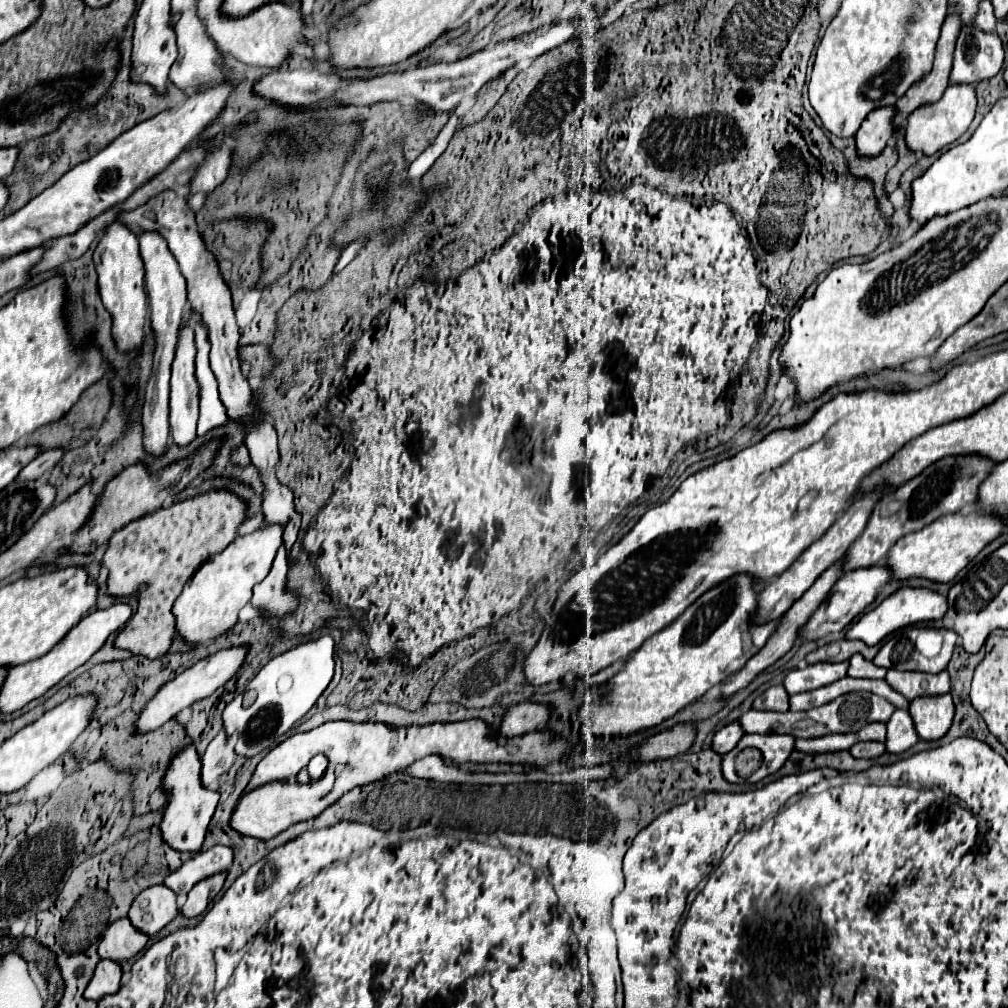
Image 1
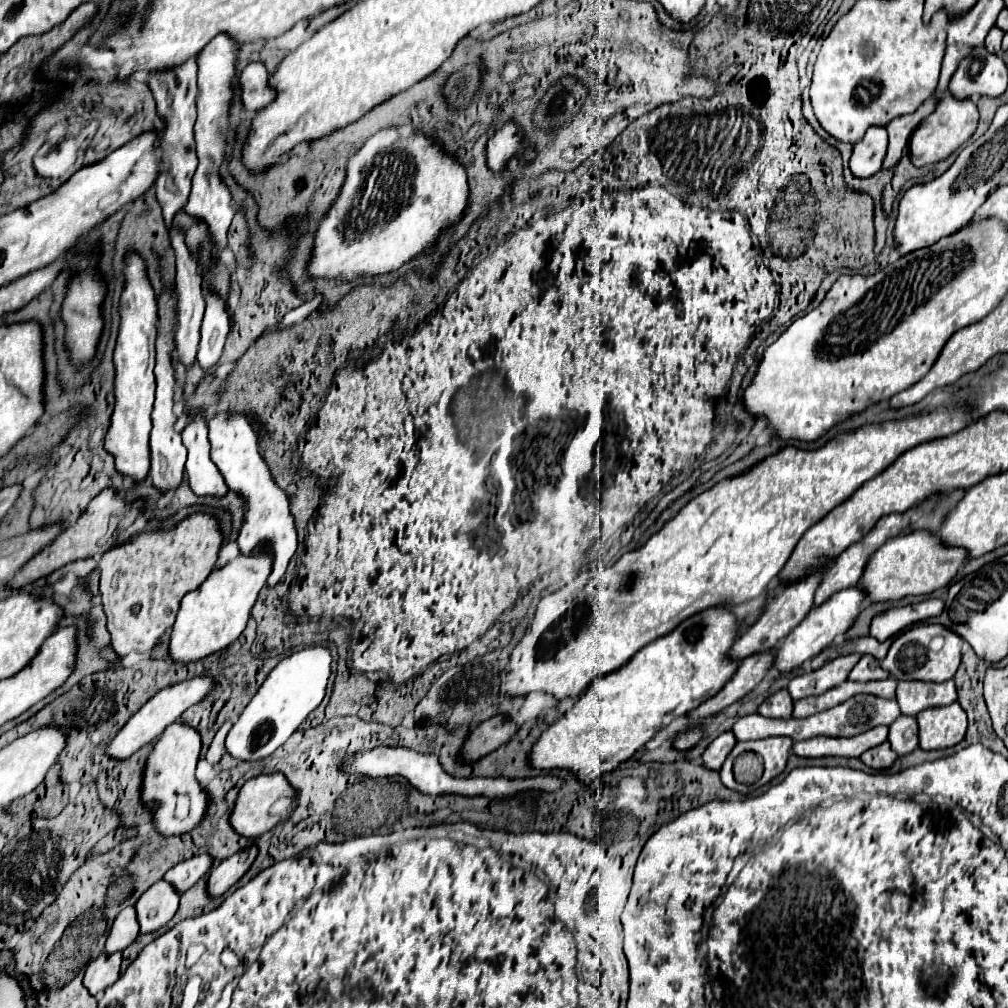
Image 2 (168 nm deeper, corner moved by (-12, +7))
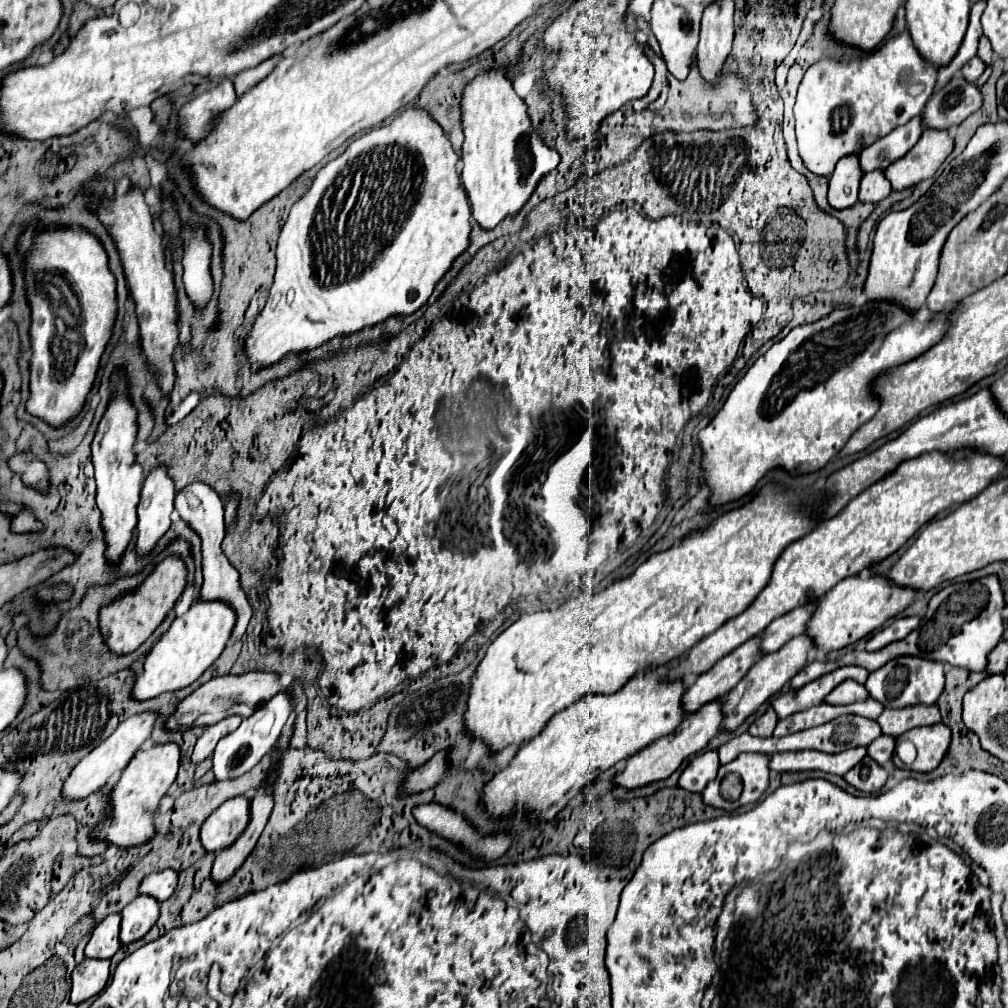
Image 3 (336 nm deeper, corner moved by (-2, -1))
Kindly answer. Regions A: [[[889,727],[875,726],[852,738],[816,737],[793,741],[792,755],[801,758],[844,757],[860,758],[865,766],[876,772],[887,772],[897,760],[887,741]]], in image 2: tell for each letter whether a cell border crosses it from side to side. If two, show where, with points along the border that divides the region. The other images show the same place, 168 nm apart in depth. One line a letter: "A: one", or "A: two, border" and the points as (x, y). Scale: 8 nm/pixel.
A: two, border (886, 741), (867, 749), (860, 757)

